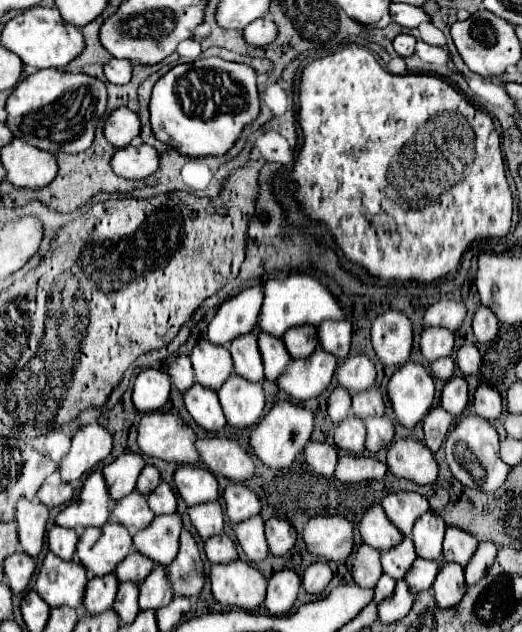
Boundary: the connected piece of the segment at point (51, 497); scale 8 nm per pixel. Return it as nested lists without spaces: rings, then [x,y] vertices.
[[[44,483],[38,491],[38,499],[48,507],[62,507],[72,501],[72,495],[74,495],[74,487],[70,483],[60,483],[60,485]]]

